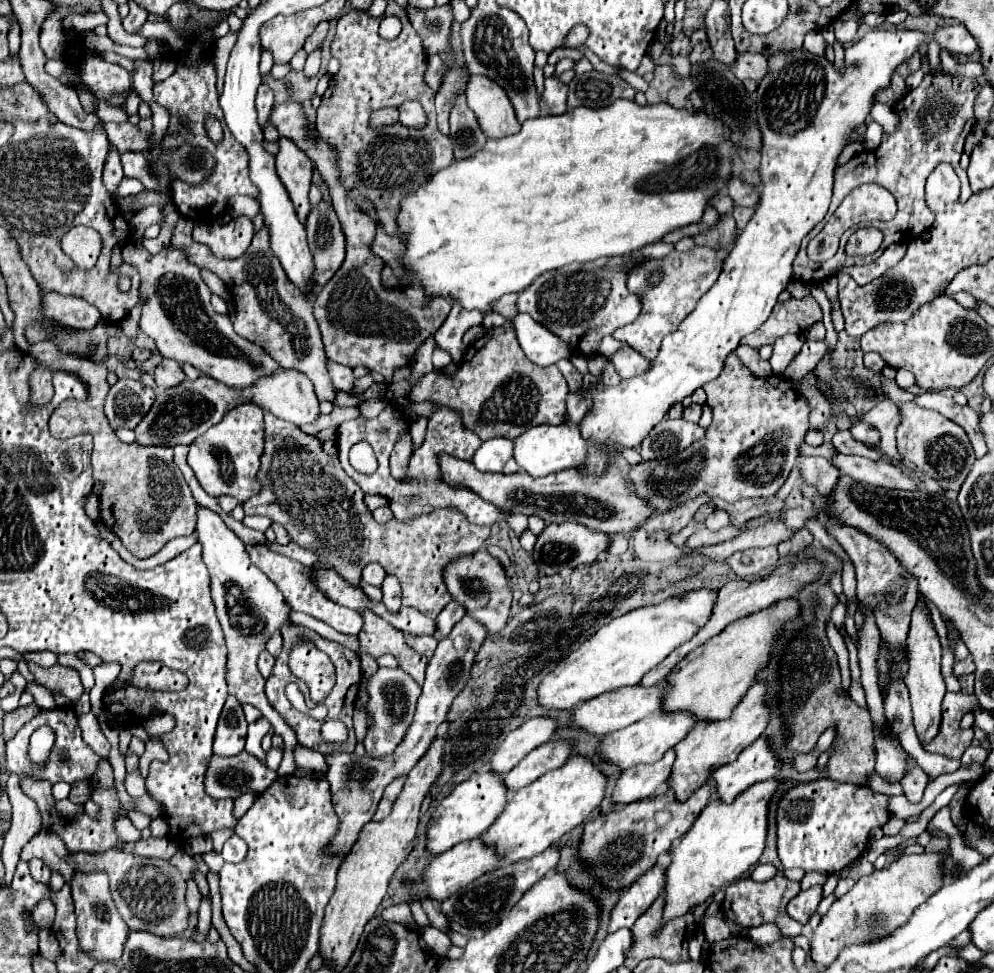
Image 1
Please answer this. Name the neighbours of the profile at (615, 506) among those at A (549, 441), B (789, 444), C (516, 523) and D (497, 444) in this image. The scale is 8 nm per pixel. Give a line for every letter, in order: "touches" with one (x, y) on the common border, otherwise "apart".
A: touches (546, 474)
B: touches (638, 494)
C: touches (517, 514)
D: touches (481, 471)

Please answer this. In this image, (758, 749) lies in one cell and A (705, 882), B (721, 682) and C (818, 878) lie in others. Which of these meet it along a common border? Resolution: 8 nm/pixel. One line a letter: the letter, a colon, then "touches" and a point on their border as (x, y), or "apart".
A: touches (741, 792)
B: apart
C: apart

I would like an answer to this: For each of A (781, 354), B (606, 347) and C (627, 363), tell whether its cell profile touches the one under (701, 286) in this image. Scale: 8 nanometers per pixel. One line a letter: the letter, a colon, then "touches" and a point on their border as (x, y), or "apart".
A: apart
B: touches (617, 339)
C: touches (638, 352)

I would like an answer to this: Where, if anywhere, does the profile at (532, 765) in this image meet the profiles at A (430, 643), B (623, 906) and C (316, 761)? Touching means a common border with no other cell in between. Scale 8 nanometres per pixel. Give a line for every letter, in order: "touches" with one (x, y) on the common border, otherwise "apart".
A: apart
B: apart
C: apart

